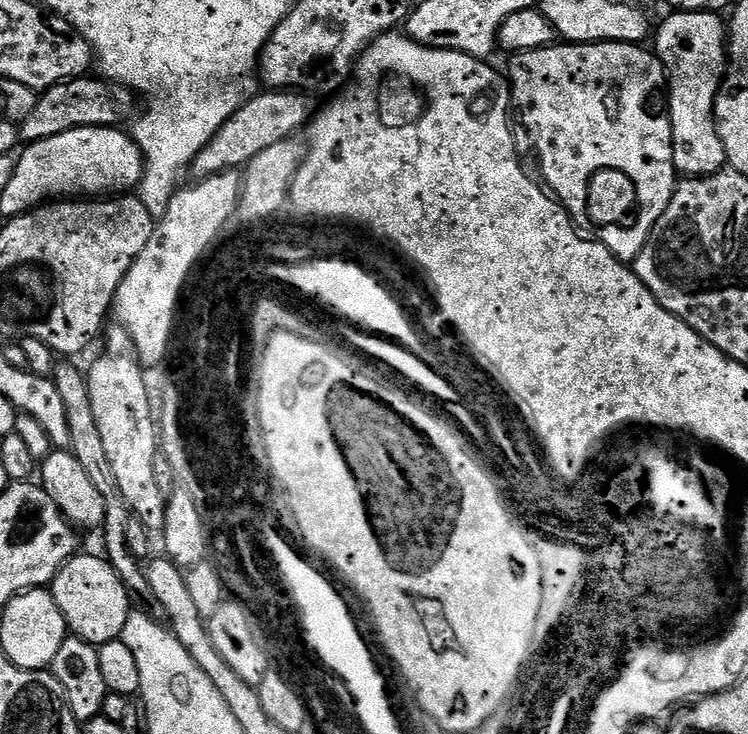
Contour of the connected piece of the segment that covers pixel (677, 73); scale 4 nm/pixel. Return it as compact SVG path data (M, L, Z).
M673 11L664 21L659 21L654 32L656 40L655 55L664 63L664 70L670 81L670 99L668 113L672 119L672 157L677 173L681 177L709 176L719 172L728 164L728 155L724 149L724 140L716 128L716 99L724 84L725 75L730 67L730 57L726 47L729 29L723 15L715 12Z

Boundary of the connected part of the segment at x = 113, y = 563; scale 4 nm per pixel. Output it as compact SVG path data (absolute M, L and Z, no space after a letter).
M57 363L54 379L58 386L58 394L66 406L66 422L70 422L70 442L72 443L70 451L74 454L74 458L78 458L82 470L86 470L90 482L94 482L98 494L102 494L104 499L102 533L104 532L105 553L103 552L103 555L106 557L108 565L118 574L135 611L161 622L167 621L166 610L162 608L162 602L158 602L154 590L150 590L145 565L132 553L128 545L126 530L134 517L132 511L128 509L128 504L122 498L122 490L118 490L118 478L114 478L114 469L110 467L110 457L102 446L102 433L98 431L98 421L94 418L90 394L88 393L88 377L83 371L79 372L72 364L75 363Z

